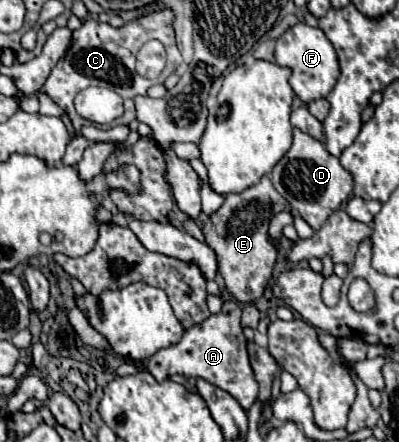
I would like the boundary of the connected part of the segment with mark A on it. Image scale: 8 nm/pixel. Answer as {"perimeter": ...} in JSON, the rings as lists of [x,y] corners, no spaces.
{"perimeter":[[[226,300],[218,314],[212,314],[206,322],[188,328],[182,340],[174,346],[158,350],[148,360],[148,372],[158,380],[166,380],[172,374],[204,378],[210,384],[230,392],[244,410],[248,410],[258,398],[258,382],[254,382],[254,370],[250,370],[250,360],[246,352],[246,338],[240,326],[242,306],[234,300]]]}

